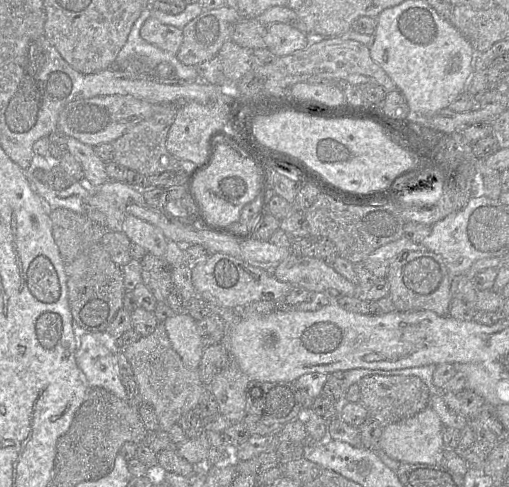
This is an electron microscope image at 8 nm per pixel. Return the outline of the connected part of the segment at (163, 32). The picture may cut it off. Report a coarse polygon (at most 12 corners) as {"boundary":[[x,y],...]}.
{"boundary":[[152,16],[140,35],[148,43],[175,55],[182,29]]}

